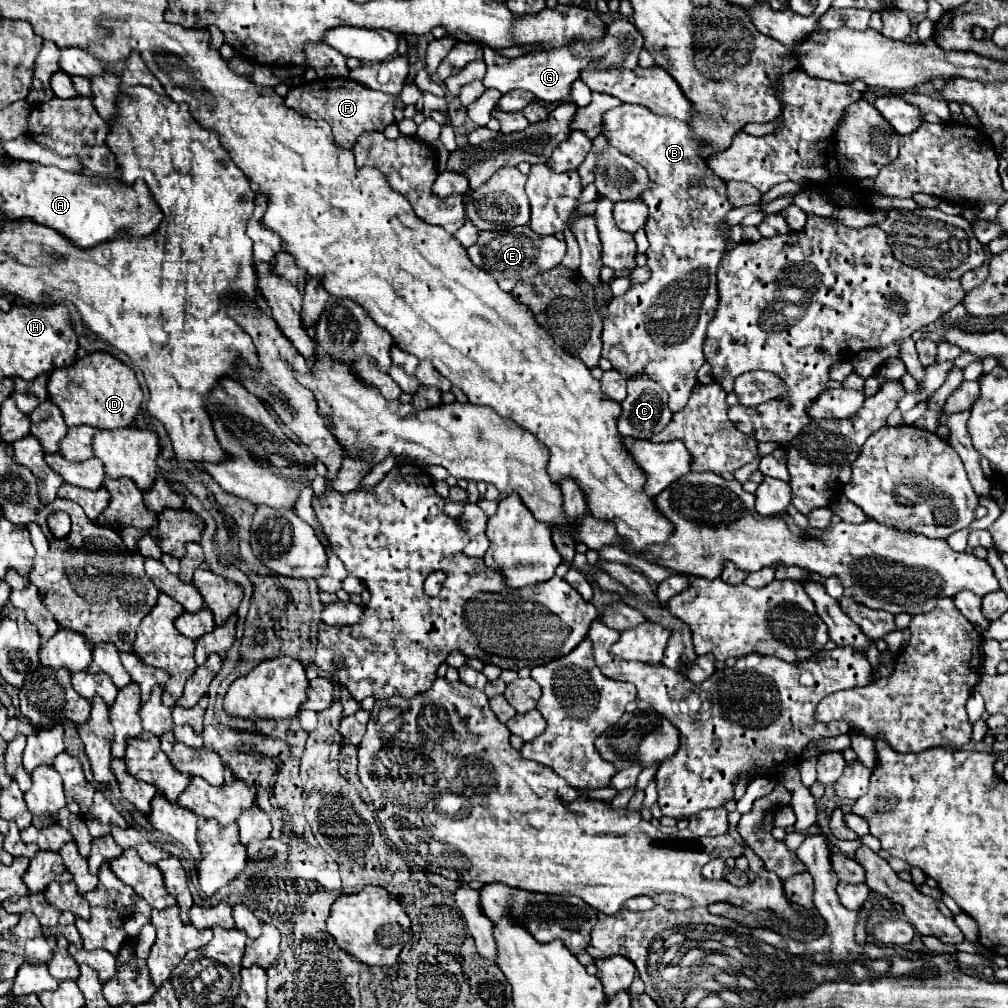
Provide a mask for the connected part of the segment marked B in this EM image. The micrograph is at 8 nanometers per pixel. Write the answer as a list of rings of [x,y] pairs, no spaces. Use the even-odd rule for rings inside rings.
[[[621,103],[603,115],[601,133],[609,145],[645,167],[651,179],[651,187],[647,187],[647,191],[641,195],[641,201],[649,207],[645,231],[651,243],[647,251],[651,279],[647,283],[633,285],[625,295],[611,299],[607,307],[607,319],[603,321],[601,357],[609,359],[613,369],[619,371],[623,379],[647,375],[649,379],[657,381],[669,393],[669,409],[675,413],[687,405],[687,399],[697,383],[697,371],[705,363],[705,331],[717,309],[717,265],[725,253],[725,243],[729,237],[729,231],[721,229],[721,223],[733,207],[727,199],[725,183],[699,157],[699,143],[687,123],[663,119],[663,115],[647,111],[647,107]]]

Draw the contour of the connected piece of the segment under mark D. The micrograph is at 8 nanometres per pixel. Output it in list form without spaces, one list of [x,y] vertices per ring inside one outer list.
[[[89,353],[75,365],[63,367],[49,375],[49,399],[61,409],[67,427],[91,425],[97,429],[121,429],[133,423],[143,393],[131,367],[109,353]]]

